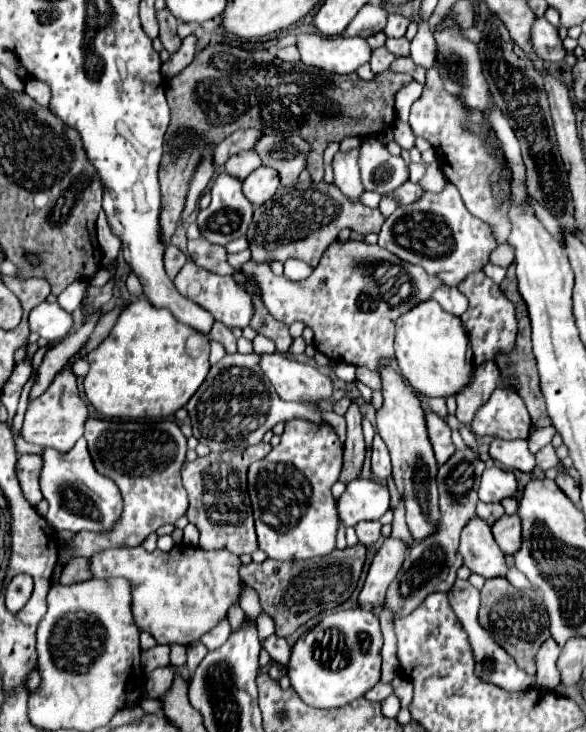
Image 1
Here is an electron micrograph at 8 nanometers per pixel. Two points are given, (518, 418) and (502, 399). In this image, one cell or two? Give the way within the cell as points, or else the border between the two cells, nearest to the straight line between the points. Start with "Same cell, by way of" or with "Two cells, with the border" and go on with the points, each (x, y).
Same cell, by way of (510, 410)

